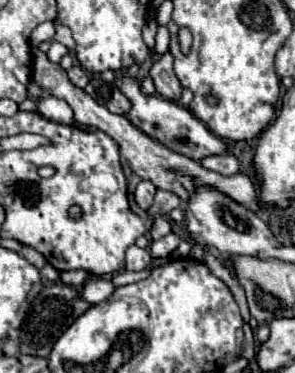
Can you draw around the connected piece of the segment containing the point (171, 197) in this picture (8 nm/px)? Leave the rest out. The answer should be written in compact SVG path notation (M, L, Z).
M158 190L156 198L154 198L154 206L151 206L147 213L150 216L168 214L170 210L174 210L178 206L180 206L180 198L176 194L166 192L166 190Z

